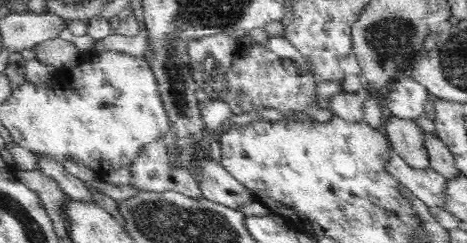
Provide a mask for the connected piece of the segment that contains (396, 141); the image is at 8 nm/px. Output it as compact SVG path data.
M394 115L385 120L384 130L398 154L415 169L429 167L430 156L426 147L426 131L417 119L402 119Z

